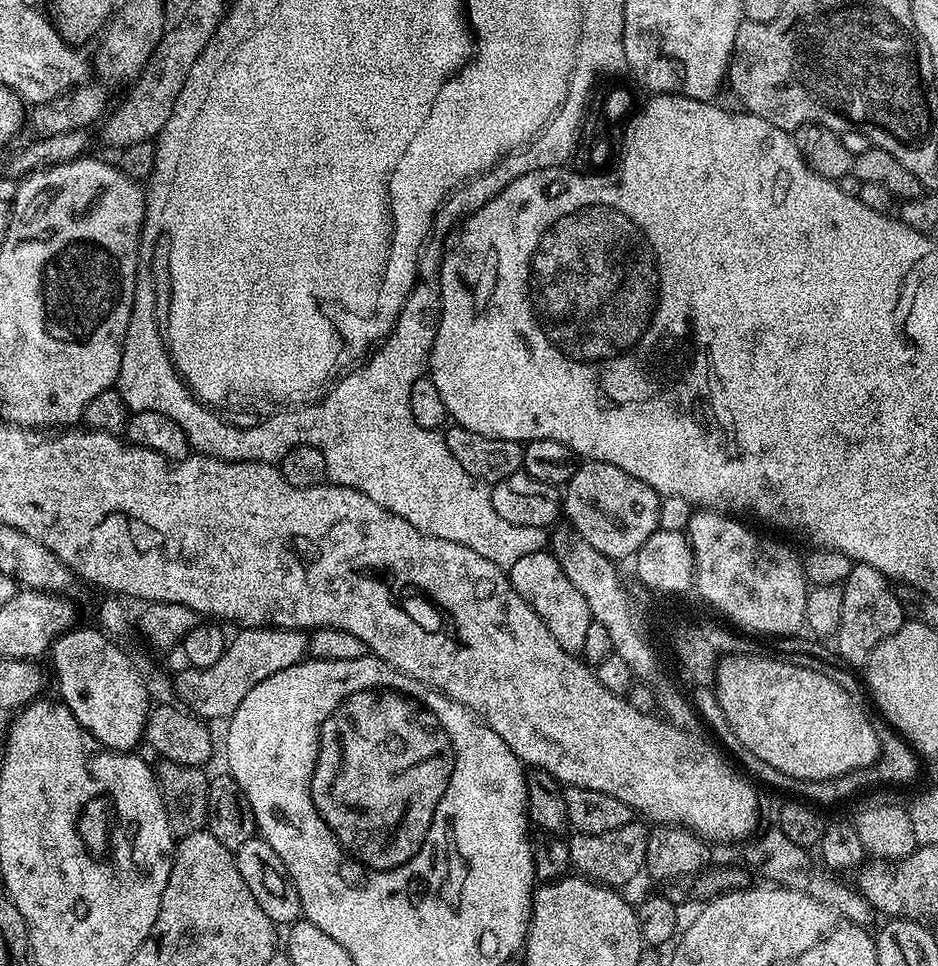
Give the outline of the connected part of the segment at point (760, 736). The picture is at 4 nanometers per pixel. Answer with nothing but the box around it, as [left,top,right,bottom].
[714,655,881,780]

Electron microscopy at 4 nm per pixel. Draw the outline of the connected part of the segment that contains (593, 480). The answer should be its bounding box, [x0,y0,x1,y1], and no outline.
[562,460,661,562]

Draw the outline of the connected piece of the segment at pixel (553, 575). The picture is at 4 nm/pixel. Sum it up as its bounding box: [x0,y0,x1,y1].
[507,551,592,654]

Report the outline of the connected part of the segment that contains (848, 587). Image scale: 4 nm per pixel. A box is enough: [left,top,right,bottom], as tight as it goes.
[834,563,906,665]

